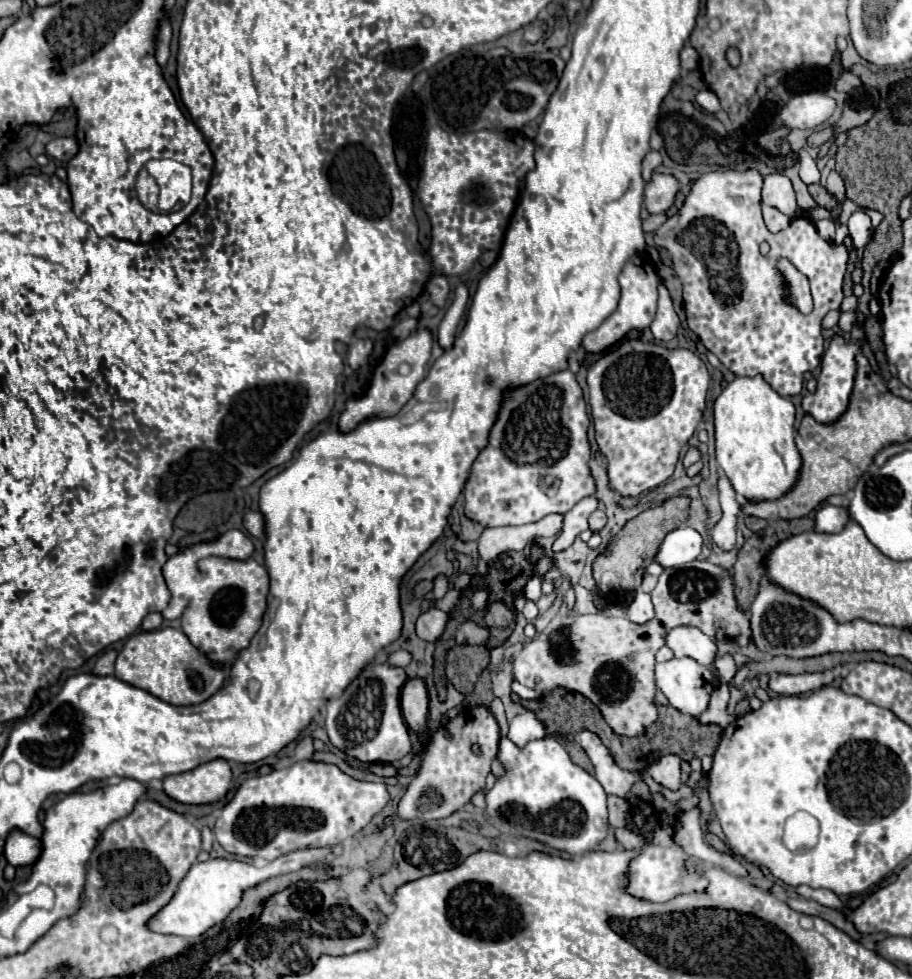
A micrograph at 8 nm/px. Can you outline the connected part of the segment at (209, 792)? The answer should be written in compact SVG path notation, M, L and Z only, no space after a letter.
M222 758L164 778L164 792L182 804L210 804L226 796L232 784L230 764Z

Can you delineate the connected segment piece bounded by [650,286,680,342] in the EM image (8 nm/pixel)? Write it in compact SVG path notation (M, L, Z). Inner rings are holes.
M660 286L660 298L658 298L658 312L656 312L656 318L650 326L652 334L656 340L664 340L664 342L670 342L676 332L678 332L678 326L680 326L680 318L678 314L674 312L672 308L672 300L670 300L670 294L666 290L666 286Z

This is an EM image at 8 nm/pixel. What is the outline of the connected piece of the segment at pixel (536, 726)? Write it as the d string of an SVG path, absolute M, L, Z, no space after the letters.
M530 710L522 712L520 716L516 716L516 718L510 722L508 738L510 738L514 744L518 744L518 746L524 746L526 742L544 738L544 736L546 736L544 724L542 724Z

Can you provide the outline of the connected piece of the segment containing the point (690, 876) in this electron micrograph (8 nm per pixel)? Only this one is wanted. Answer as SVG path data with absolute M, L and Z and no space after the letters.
M650 804L632 806L632 814L640 814L644 818L642 836L644 836L646 844L638 850L634 860L630 860L630 864L628 864L626 892L630 892L634 898L646 900L646 902L668 902L674 896L680 896L686 892L704 892L708 880L698 870L702 866L702 862L698 862L696 858L688 856L682 850L682 846L674 840L672 826L658 824Z

